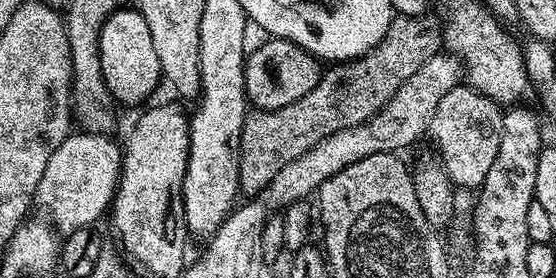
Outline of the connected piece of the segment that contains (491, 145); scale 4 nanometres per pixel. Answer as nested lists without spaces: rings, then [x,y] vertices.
[[[471,86],[450,90],[450,94],[438,102],[427,135],[436,143],[435,151],[457,189],[479,189],[486,174],[490,174],[490,166],[494,166],[498,155],[498,142],[502,139],[503,117],[501,105]]]

